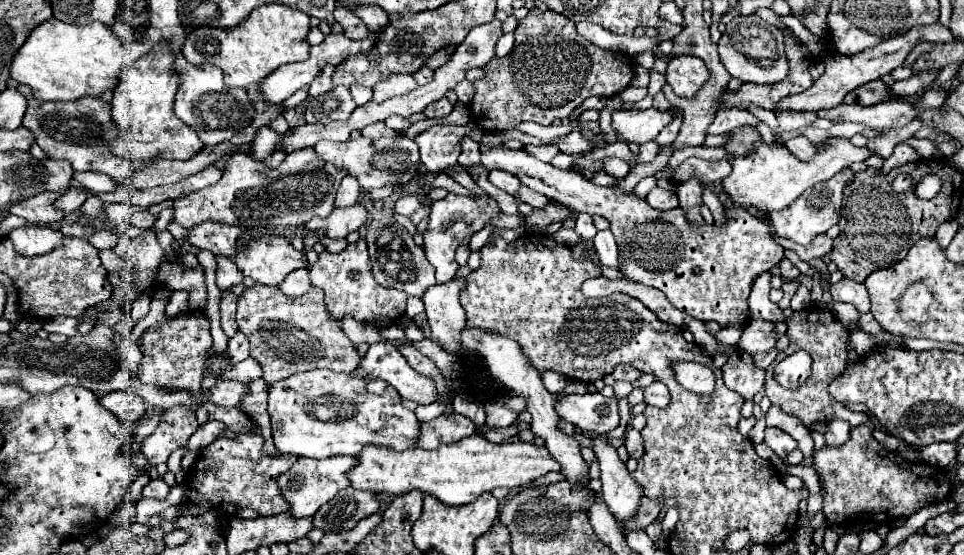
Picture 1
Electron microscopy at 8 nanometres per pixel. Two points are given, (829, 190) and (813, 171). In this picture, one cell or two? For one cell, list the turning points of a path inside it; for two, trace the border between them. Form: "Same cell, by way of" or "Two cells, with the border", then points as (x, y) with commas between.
Two cells, with the border (790, 205), (798, 200), (804, 192), (813, 188), (813, 185), (828, 181), (837, 176), (837, 173), (840, 173), (843, 169), (850, 168)

